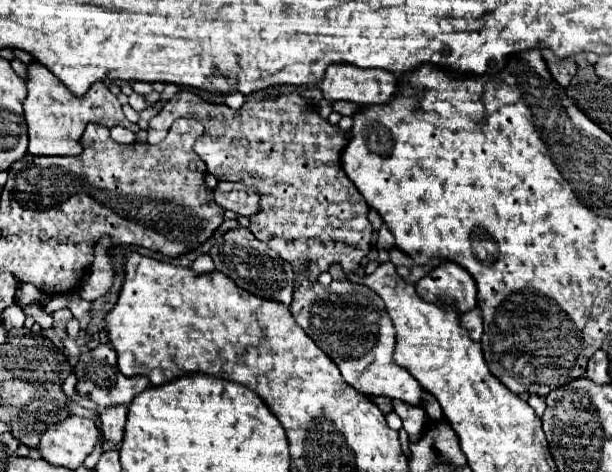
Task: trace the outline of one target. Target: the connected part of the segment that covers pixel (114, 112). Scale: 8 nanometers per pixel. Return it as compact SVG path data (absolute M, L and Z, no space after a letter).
M28 65L30 79L28 85L28 97L24 101L24 117L28 123L28 155L80 155L82 153L82 133L88 123L100 123L108 129L122 125L130 131L138 131L138 127L130 121L126 121L120 101L116 95L108 91L104 83L96 83L90 87L90 91L84 95L84 99L74 97L68 93L68 89L44 67L44 65Z

